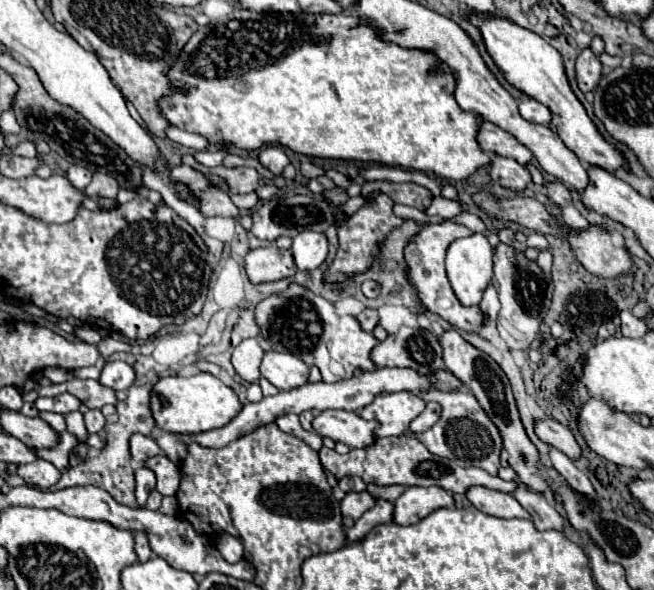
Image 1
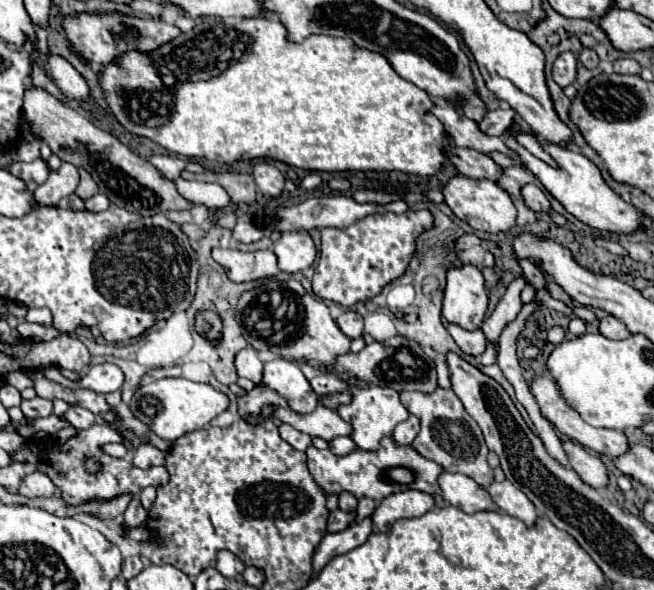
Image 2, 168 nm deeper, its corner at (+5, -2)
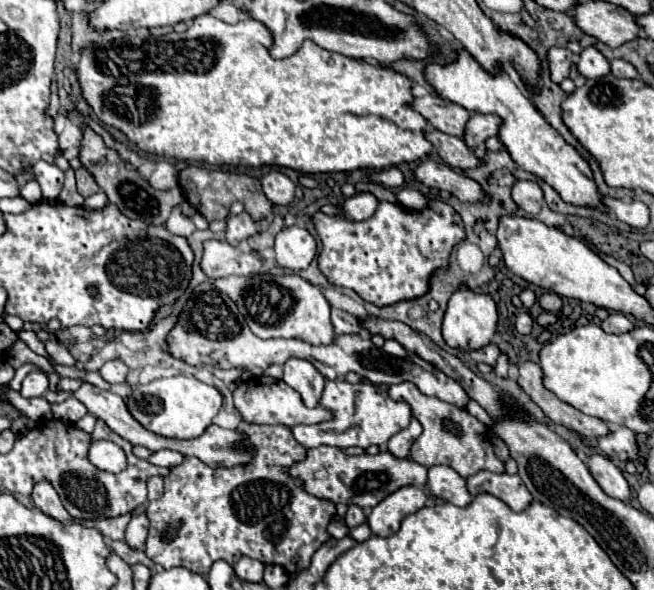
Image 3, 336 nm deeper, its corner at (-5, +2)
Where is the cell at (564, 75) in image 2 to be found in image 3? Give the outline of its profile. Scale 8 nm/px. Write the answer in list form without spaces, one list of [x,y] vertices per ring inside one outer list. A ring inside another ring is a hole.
[[[550,47],[548,49],[548,69],[550,69],[550,79],[554,83],[560,83],[562,79],[568,77],[570,73],[570,61],[572,53],[568,49],[560,49],[560,47]]]

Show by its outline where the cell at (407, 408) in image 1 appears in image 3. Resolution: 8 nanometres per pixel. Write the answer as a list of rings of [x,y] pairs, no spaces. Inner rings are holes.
[[[344,379],[328,381],[318,405],[332,411],[330,421],[322,421],[316,425],[292,427],[294,439],[300,445],[304,445],[306,449],[318,447],[318,445],[330,445],[330,447],[338,447],[338,449],[346,449],[346,447],[368,449],[370,445],[384,447],[388,443],[388,439],[394,433],[406,429],[406,425],[412,419],[412,411],[406,403],[390,399],[390,395],[384,389],[380,389],[378,385],[372,385],[368,381],[362,381],[358,385],[352,385]]]

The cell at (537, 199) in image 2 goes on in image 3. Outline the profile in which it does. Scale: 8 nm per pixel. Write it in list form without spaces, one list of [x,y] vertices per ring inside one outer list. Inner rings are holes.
[[[516,181],[512,187],[512,199],[520,209],[524,209],[526,213],[532,213],[532,215],[540,213],[542,205],[544,205],[542,189],[534,181]]]

